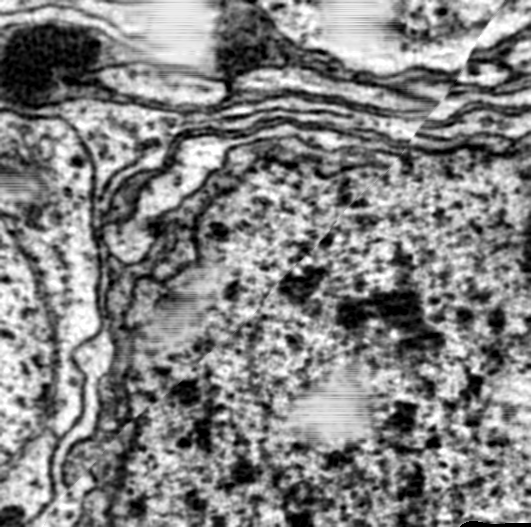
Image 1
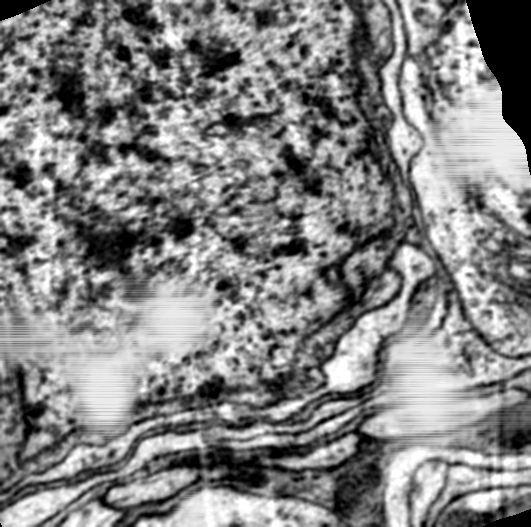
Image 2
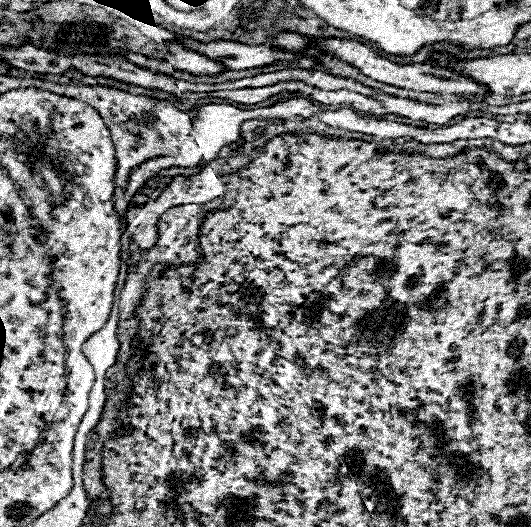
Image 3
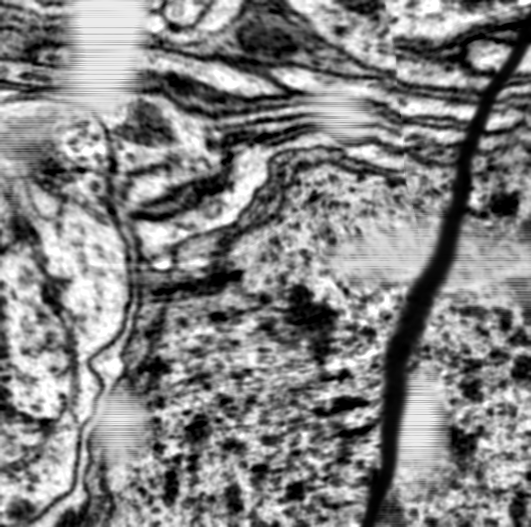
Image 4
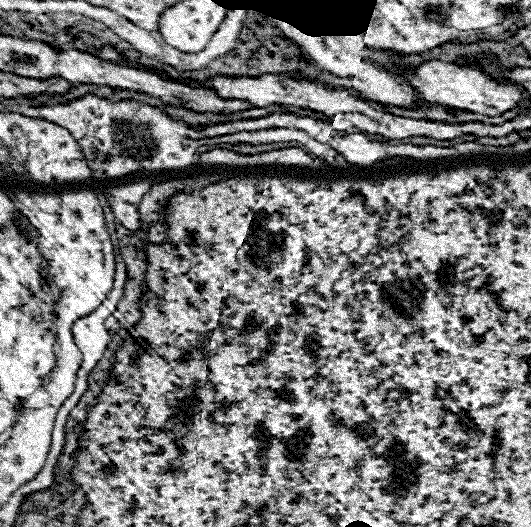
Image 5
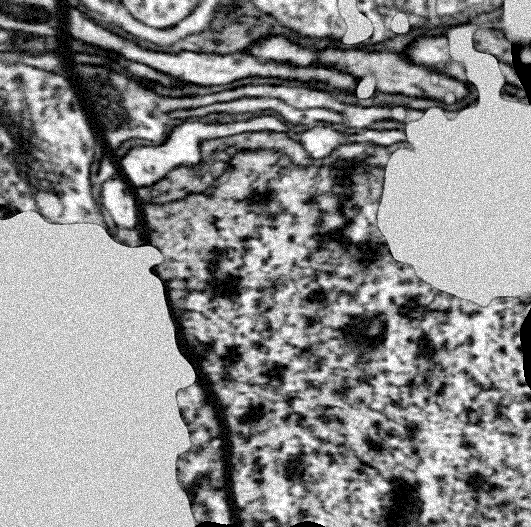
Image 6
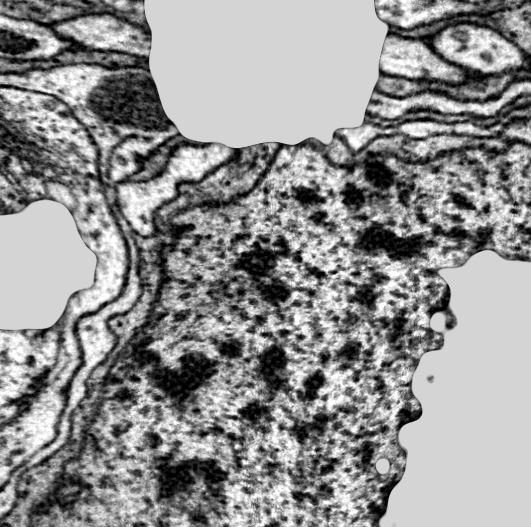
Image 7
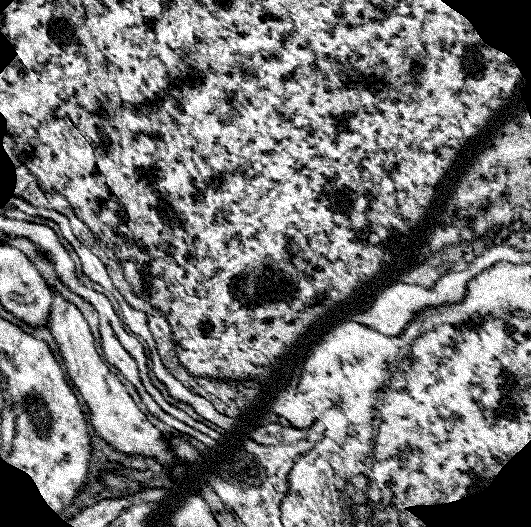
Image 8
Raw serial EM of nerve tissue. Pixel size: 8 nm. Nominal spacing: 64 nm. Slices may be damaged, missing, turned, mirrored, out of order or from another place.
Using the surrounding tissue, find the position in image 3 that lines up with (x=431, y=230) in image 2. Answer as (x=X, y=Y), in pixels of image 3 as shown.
(x=111, y=251)

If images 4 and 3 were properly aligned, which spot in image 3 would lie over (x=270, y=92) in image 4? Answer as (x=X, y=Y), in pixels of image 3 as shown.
(x=256, y=59)

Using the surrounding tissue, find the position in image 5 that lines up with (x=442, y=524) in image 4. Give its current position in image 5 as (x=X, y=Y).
(x=467, y=524)

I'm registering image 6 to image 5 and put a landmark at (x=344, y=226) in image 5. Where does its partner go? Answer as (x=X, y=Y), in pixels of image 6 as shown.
(x=302, y=269)

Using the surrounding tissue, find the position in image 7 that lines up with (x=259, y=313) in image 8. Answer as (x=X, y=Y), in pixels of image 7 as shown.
(x=251, y=241)

